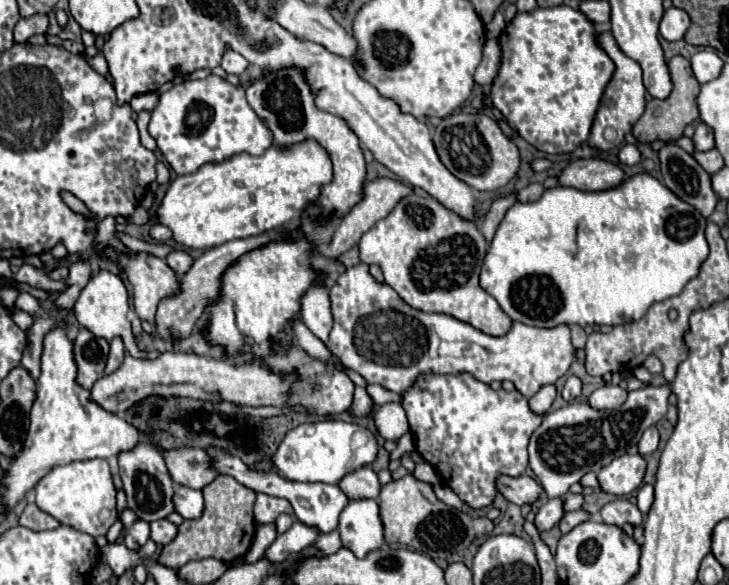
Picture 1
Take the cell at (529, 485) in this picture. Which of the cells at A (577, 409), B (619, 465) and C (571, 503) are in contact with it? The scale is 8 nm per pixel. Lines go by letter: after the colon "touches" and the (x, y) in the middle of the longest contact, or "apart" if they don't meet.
A: touches (540, 486)
B: apart
C: apart

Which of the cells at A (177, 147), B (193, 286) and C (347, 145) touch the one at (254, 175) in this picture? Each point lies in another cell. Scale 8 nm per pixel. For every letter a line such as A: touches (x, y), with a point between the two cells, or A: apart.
A: touches (225, 159)
B: touches (245, 237)
C: touches (327, 155)

